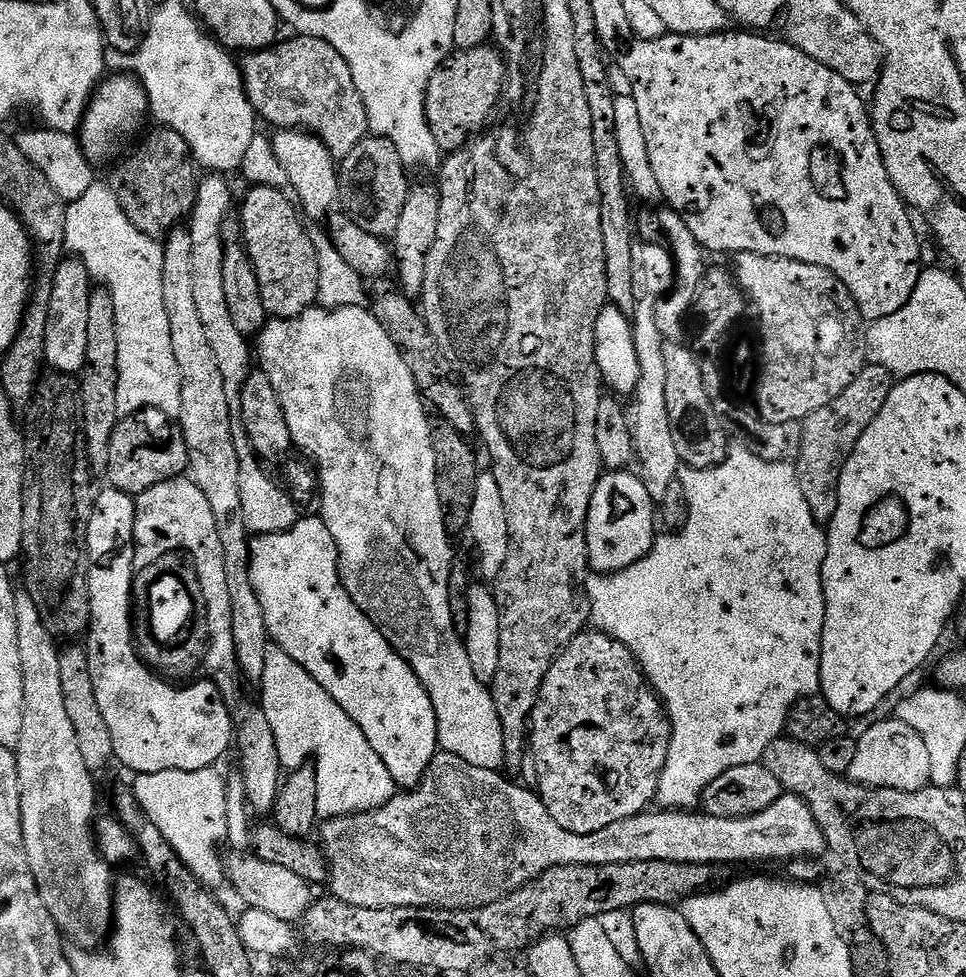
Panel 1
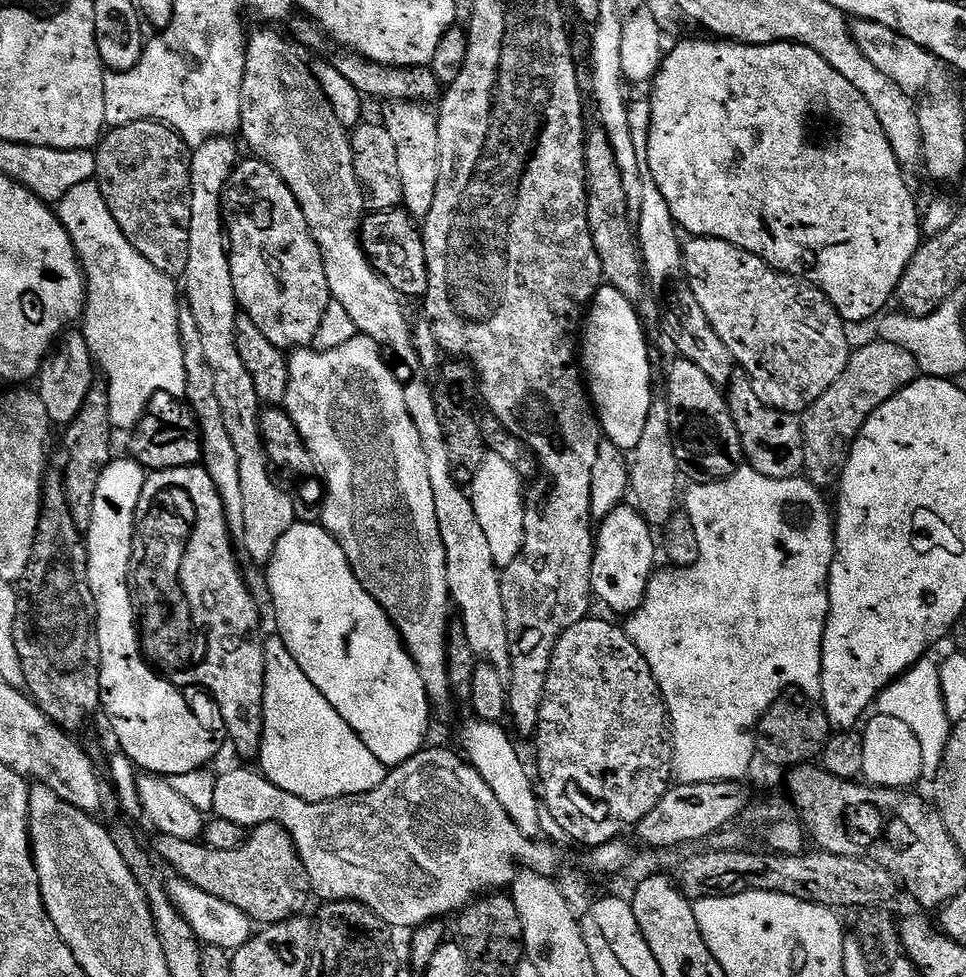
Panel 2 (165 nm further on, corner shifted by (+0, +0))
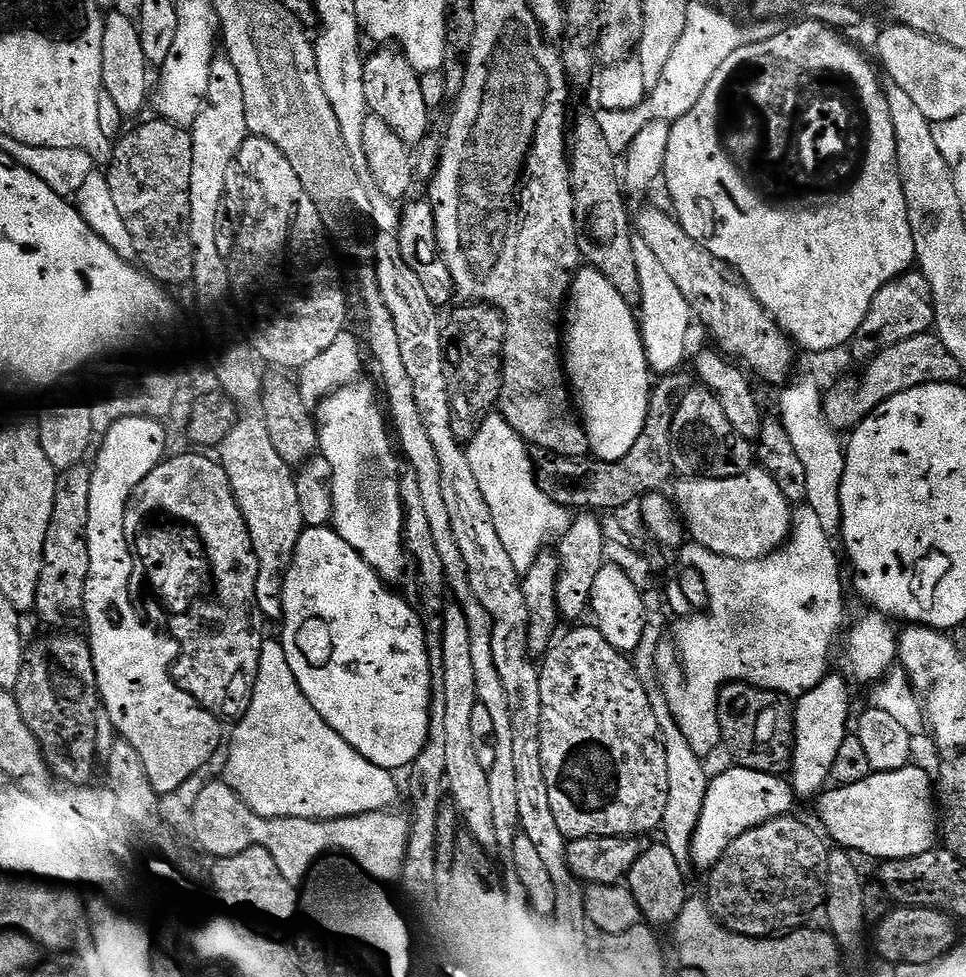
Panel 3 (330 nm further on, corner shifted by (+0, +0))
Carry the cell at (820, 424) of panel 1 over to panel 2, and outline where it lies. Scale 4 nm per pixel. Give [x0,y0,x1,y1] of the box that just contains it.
[802,338,918,490]

